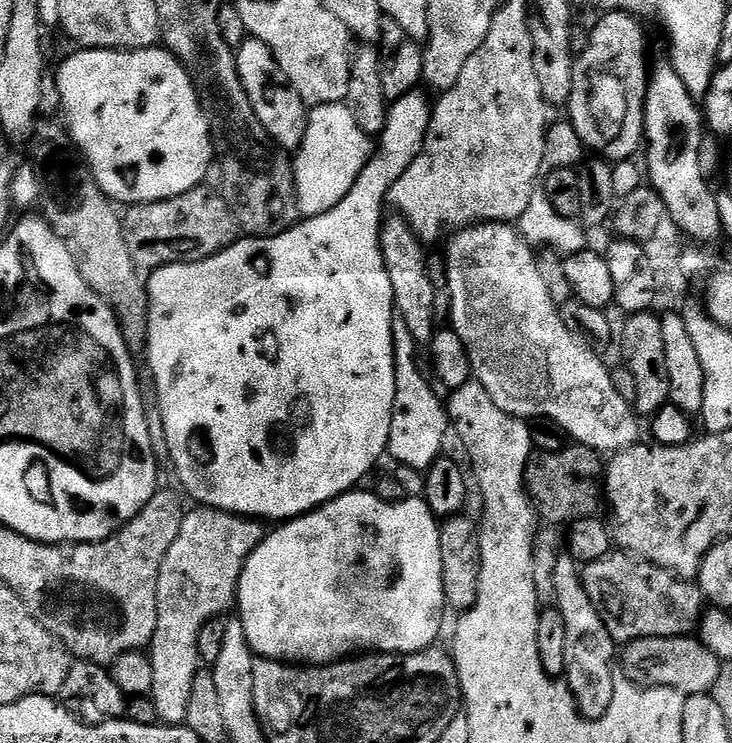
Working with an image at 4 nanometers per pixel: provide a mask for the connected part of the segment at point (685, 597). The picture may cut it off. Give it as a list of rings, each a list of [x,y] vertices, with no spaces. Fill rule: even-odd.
[[[613,554],[597,560],[594,564],[585,564],[582,568],[584,589],[590,602],[600,611],[610,638],[617,645],[630,644],[642,638],[659,636],[688,636],[697,631],[698,625],[706,612],[704,593],[692,580],[680,577],[651,564],[649,560],[639,559],[631,554]]]

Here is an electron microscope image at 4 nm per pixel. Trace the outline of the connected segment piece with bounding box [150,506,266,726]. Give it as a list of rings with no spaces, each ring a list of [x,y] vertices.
[[[196,506],[193,512],[189,511],[185,515],[178,530],[178,538],[174,538],[174,546],[170,546],[170,550],[166,550],[166,558],[162,558],[156,587],[158,618],[150,645],[150,659],[154,666],[154,686],[150,698],[154,702],[154,710],[158,710],[158,721],[161,725],[180,726],[187,721],[194,678],[202,668],[200,631],[207,626],[208,620],[214,619],[219,612],[226,611],[228,607],[231,609],[235,605],[236,588],[240,584],[244,564],[249,554],[263,542],[265,535],[266,528],[263,523],[237,516],[233,512],[222,512],[219,508]]]

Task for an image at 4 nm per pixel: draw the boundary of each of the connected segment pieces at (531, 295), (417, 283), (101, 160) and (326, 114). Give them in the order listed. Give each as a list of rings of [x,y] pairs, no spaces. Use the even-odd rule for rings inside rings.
[[[485,222],[457,231],[453,236],[456,237],[449,242],[448,253],[442,257],[446,293],[448,292],[449,296],[448,304],[452,307],[452,324],[450,324],[450,328],[451,331],[458,334],[458,338],[462,338],[462,346],[466,346],[466,354],[470,358],[475,383],[483,386],[486,394],[490,394],[494,406],[498,406],[498,410],[502,410],[506,414],[520,417],[525,422],[540,419],[553,420],[566,435],[573,436],[576,439],[573,441],[577,445],[592,448],[601,454],[624,452],[628,448],[635,448],[637,444],[641,443],[642,436],[640,436],[639,424],[641,421],[638,419],[633,405],[624,401],[617,390],[614,390],[609,365],[604,365],[591,352],[593,349],[581,337],[575,336],[566,326],[566,322],[562,322],[557,301],[553,300],[551,294],[546,290],[546,282],[542,282],[541,276],[538,275],[538,266],[536,265],[536,256],[533,249],[529,247],[519,231],[504,222]]]
[[[395,218],[383,225],[380,230],[380,253],[384,256],[384,269],[390,278],[392,302],[395,311],[406,322],[417,345],[428,346],[432,343],[432,279],[428,277],[428,264],[420,253],[421,241],[403,219]]]
[[[160,46],[131,50],[76,50],[73,56],[61,62],[56,72],[56,92],[64,111],[62,123],[73,145],[86,161],[97,186],[117,205],[169,200],[205,183],[204,175],[214,164],[212,135],[208,129],[208,117],[200,105],[200,93],[179,56],[173,56]]]
[[[347,103],[315,105],[307,113],[304,137],[300,147],[295,149],[296,161],[293,162],[292,168],[290,167],[290,175],[294,185],[295,211],[300,211],[299,215],[304,218],[317,216],[338,206],[338,202],[348,199],[354,182],[358,182],[358,178],[373,152],[374,148],[370,143],[370,138],[362,130],[358,130],[358,122],[354,122],[354,114],[350,114]]]

